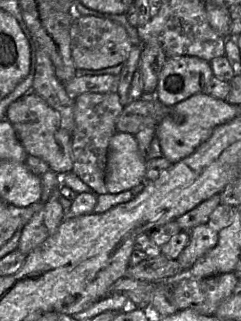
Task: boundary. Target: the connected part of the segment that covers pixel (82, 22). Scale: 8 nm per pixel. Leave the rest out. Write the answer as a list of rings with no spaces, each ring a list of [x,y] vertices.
[[[81,16],[73,20],[70,28],[71,57],[76,69],[99,70],[127,61],[132,44],[123,26],[95,16]]]

